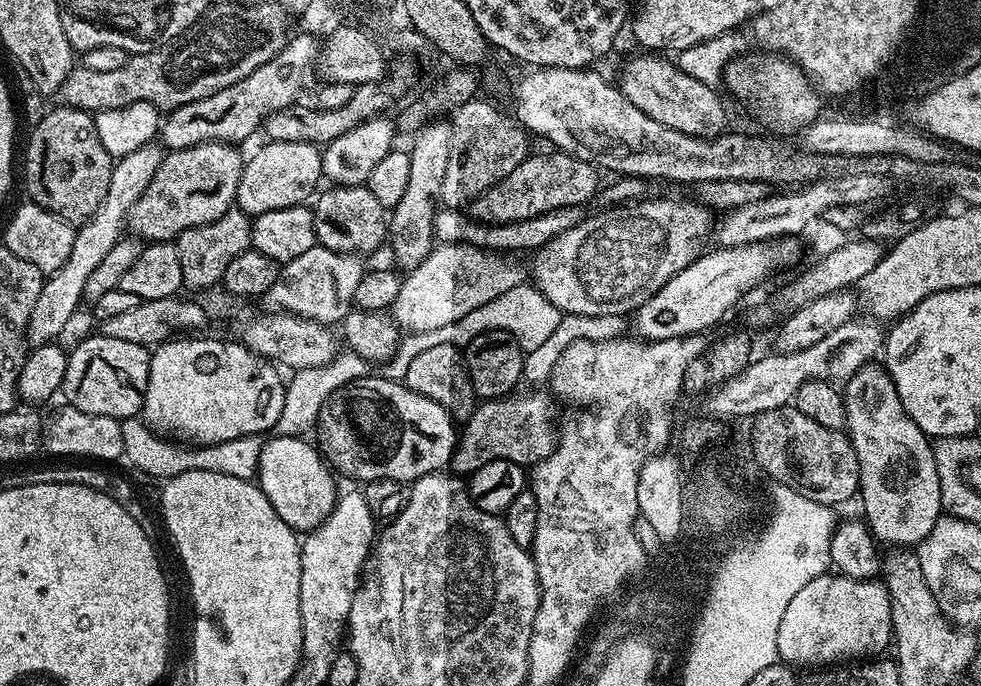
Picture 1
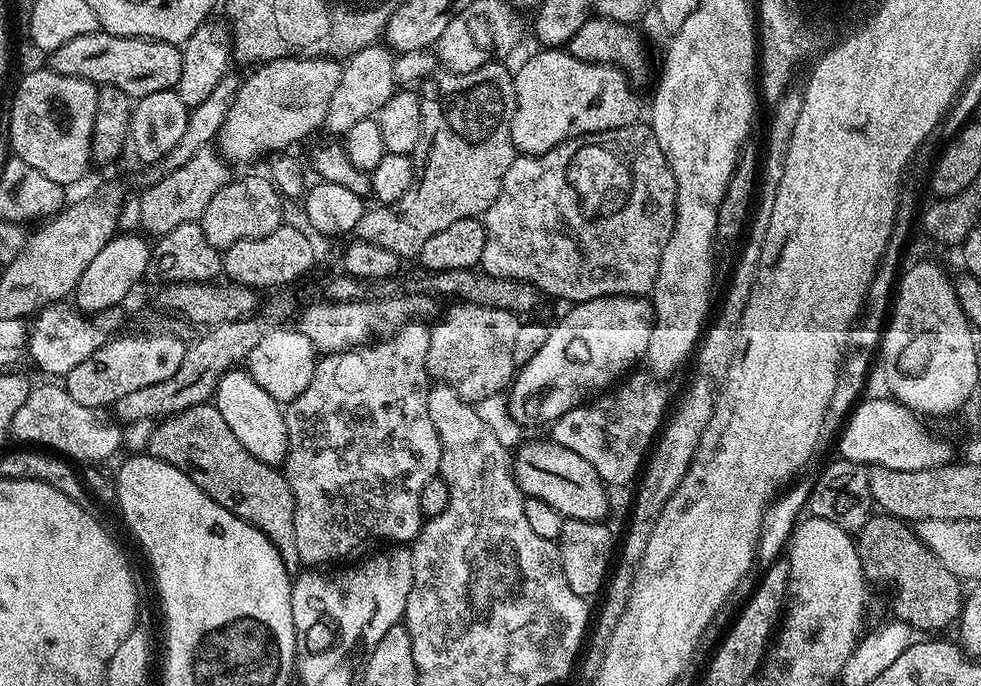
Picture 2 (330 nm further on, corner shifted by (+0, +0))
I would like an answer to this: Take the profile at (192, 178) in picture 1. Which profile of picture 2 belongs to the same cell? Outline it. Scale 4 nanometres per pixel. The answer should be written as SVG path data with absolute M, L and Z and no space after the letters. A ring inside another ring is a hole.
M287 56L259 65L253 76L239 81L236 97L220 128L220 156L233 165L244 164L258 159L260 152L276 154L291 149L288 148L291 144L306 139L315 128L323 129L330 97L338 86L341 71L339 59L322 56Z

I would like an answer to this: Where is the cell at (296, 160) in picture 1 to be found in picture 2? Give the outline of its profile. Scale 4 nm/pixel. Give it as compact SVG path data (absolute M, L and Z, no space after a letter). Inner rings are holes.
M377 42L358 50L353 56L347 57L340 73L340 81L330 97L324 123L327 131L343 134L354 126L354 122L362 122L367 116L375 117L382 106L397 91L397 82L393 77L394 53L391 48Z

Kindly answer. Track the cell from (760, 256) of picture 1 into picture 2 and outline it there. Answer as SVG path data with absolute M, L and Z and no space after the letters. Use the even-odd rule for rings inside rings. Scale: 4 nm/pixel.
M603 296L569 309L556 325L553 323L549 327L542 350L538 350L538 354L534 354L534 358L530 358L530 362L526 362L517 371L507 389L508 412L520 424L551 425L552 421L569 412L571 408L577 408L579 404L615 385L633 367L631 364L647 353L651 319L654 315L647 299L638 296Z

